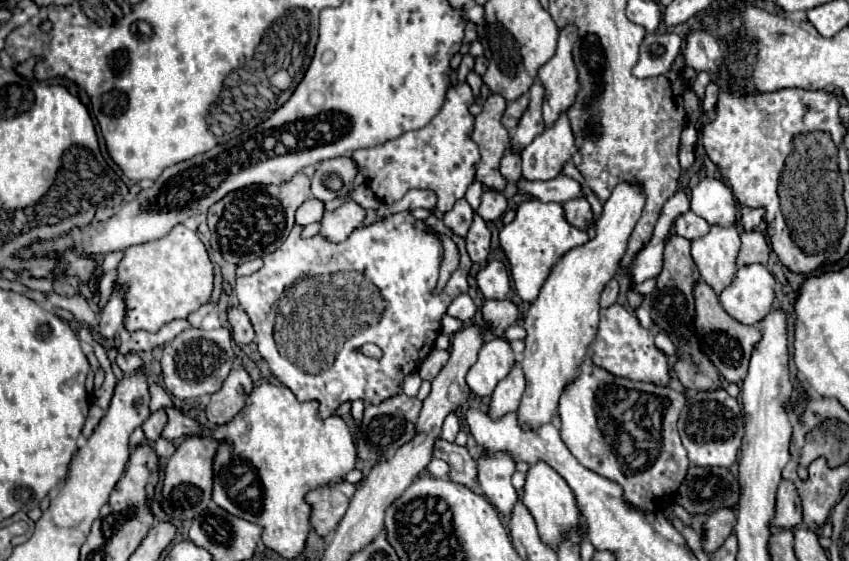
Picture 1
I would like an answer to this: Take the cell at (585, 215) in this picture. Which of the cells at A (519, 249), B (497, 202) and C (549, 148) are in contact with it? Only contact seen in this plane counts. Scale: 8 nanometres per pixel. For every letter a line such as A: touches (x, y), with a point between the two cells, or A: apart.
A: touches (568, 222)
B: apart
C: apart

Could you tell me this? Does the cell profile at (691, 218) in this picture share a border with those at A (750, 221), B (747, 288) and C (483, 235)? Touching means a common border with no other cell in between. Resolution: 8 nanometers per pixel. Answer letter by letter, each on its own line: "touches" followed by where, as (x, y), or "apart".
A: apart
B: apart
C: apart

